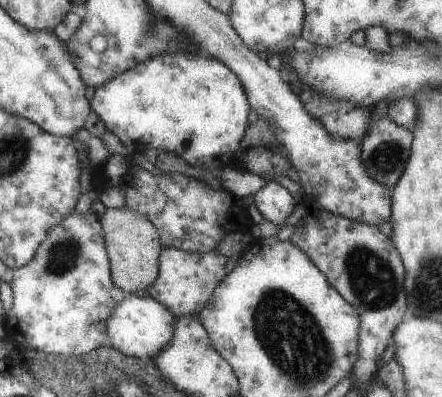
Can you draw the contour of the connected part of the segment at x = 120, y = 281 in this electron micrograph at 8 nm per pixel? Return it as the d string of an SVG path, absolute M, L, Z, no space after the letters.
M125 207L107 208L100 222L113 285L126 294L149 288L157 279L158 259L163 248L157 228L144 215Z

